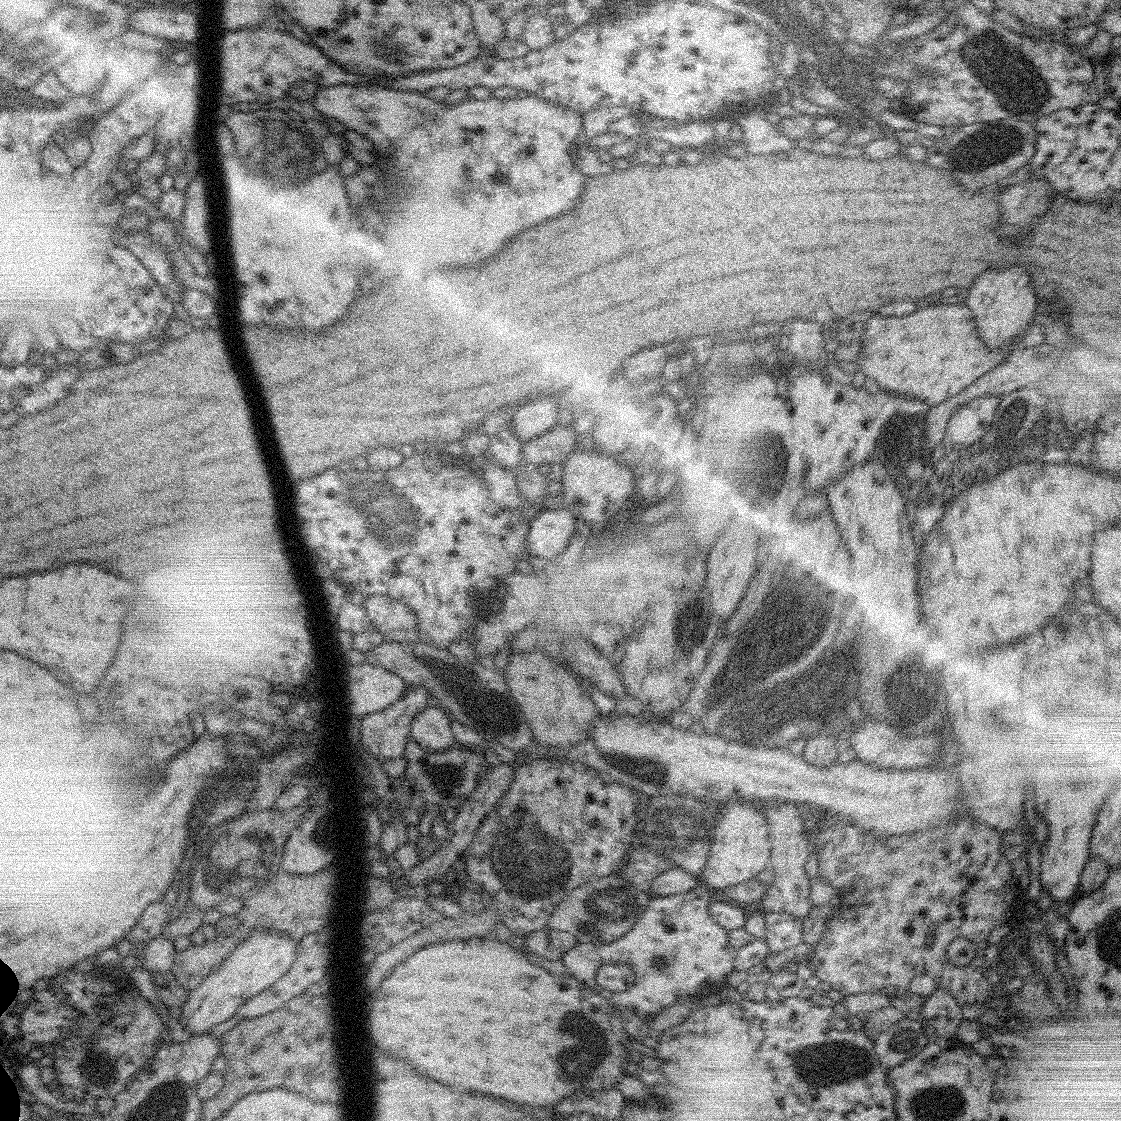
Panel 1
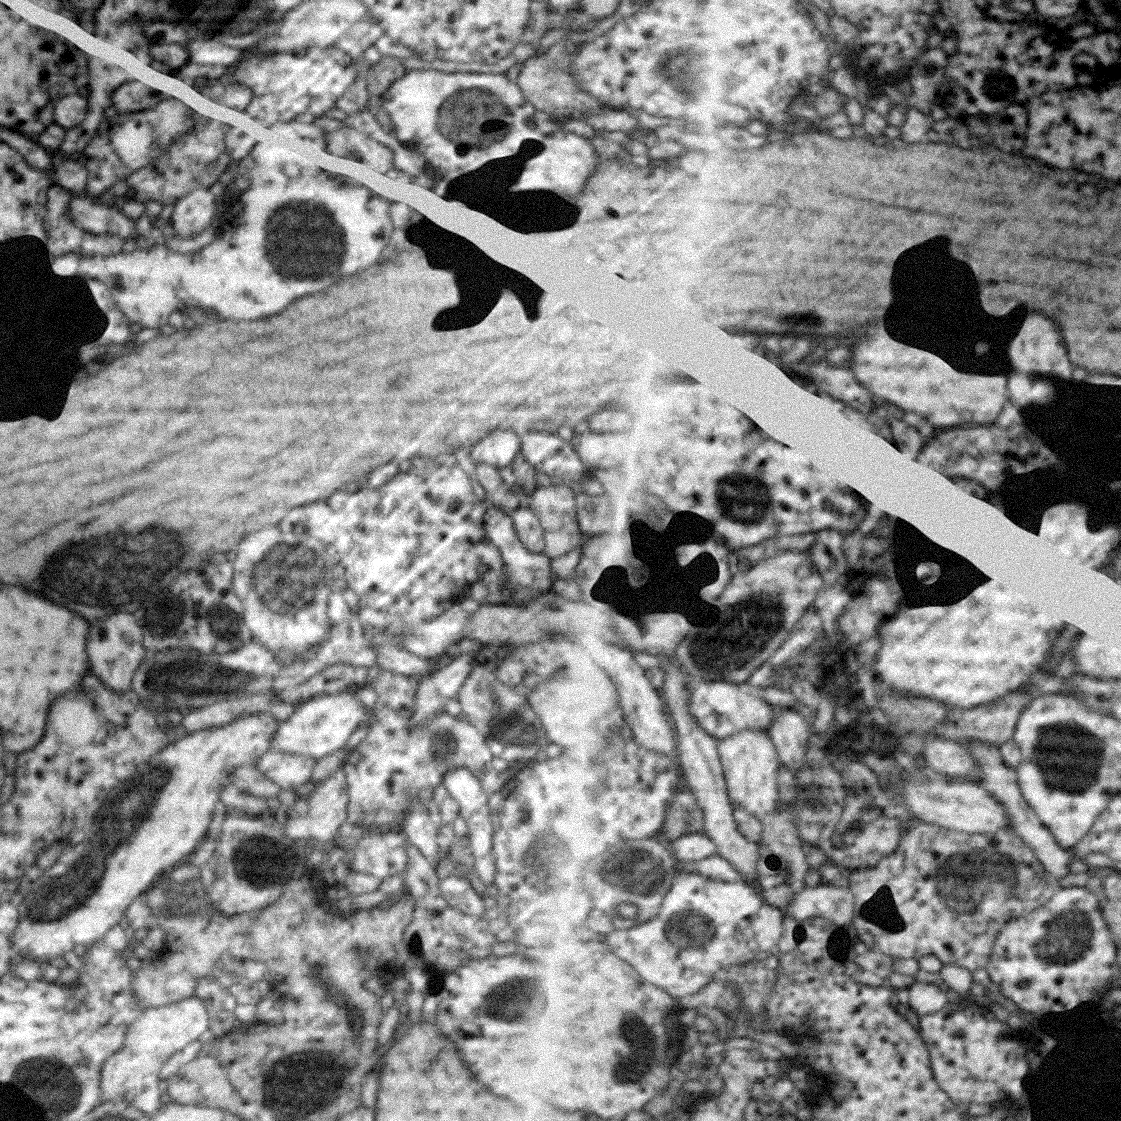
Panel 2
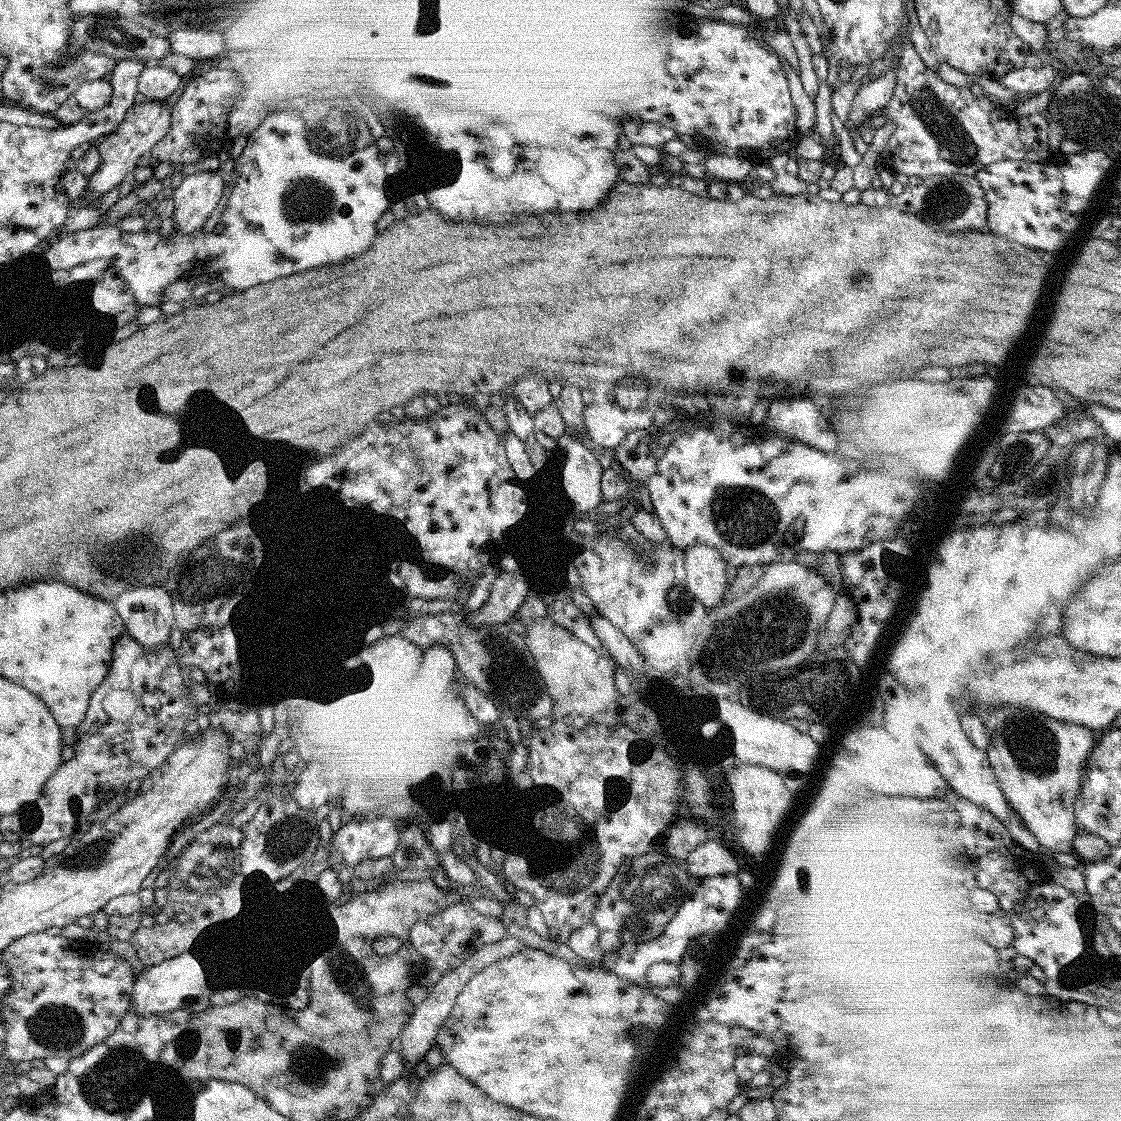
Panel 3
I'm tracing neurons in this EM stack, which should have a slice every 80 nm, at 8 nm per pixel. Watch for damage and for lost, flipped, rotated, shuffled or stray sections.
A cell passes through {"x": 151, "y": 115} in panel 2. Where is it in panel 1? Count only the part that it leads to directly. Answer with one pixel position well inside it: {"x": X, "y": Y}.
{"x": 138, "y": 110}

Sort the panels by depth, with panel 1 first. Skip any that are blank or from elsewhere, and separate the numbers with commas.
1, 3, 2

